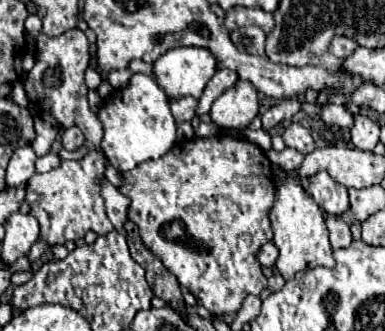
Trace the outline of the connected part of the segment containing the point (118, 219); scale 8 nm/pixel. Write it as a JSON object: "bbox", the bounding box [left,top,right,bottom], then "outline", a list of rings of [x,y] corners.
{"bbox":[101,180,131,234],"outline":[[[107,180],[103,182],[101,194],[105,198],[105,208],[107,208],[107,216],[109,216],[111,224],[115,226],[115,230],[119,234],[125,234],[123,224],[127,222],[127,206],[131,202],[127,202],[127,196],[125,194],[119,194],[119,190],[115,186],[111,186]]]}

